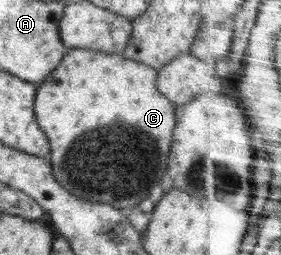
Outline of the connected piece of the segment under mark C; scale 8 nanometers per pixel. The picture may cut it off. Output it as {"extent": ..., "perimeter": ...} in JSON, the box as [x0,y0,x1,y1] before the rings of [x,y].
{"extent":[35,48,176,211],"perimeter":[[[86,48],[68,49],[48,78],[36,88],[35,118],[49,139],[48,161],[55,180],[69,192],[89,202],[130,211],[149,197],[150,189],[168,169],[176,108],[157,89],[155,69],[122,55]]]}

